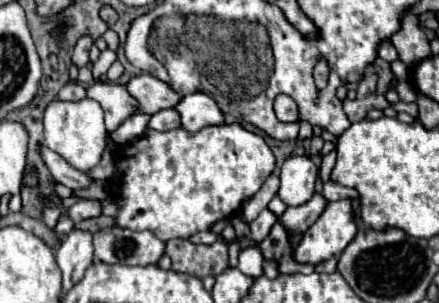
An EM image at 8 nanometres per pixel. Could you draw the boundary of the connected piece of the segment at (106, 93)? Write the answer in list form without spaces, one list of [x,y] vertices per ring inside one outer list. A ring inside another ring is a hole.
[[[94,83],[88,89],[88,97],[96,99],[106,115],[106,129],[108,133],[116,131],[120,123],[130,119],[138,111],[136,99],[128,93],[126,85],[116,85],[116,83]]]

